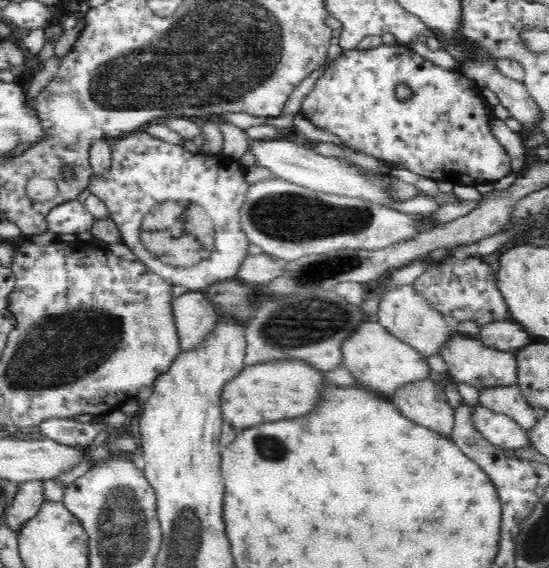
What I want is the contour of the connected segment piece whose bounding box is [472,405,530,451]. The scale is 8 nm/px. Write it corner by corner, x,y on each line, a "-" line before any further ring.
476,405
472,412
476,431
480,432
493,446
502,450
524,449
530,443
528,432
512,418

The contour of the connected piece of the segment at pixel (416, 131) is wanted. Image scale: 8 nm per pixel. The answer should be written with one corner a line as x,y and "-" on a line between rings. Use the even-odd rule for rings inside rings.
382,43
372,49
343,50
302,101
300,113
314,126
336,134
350,148
437,182
446,181
462,186
494,183
508,176
514,167
508,151
490,133
492,129
488,122
493,107
486,103
476,82
465,78
459,70
432,66
406,43
-
398,84
410,85
412,96
408,100
395,96

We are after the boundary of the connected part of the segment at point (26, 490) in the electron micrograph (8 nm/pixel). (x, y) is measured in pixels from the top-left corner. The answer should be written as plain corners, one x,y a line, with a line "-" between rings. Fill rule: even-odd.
29,481
19,484
16,497
5,510
5,523
15,532
26,519
32,518
40,510
43,501
42,481

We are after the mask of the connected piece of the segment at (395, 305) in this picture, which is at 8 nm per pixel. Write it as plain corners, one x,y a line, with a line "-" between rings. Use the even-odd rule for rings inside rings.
402,286
384,294
382,302
377,307
377,315
379,323
390,334
414,347
422,357
437,354
437,350
451,333
442,315
431,307
431,303
419,293
418,289
414,290
412,286

